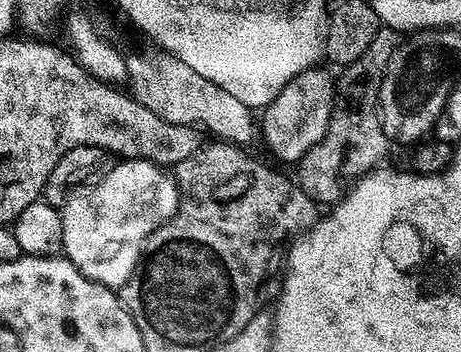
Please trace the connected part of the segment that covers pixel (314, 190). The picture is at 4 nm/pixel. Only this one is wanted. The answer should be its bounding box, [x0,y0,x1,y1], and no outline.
[298,26,402,206]

